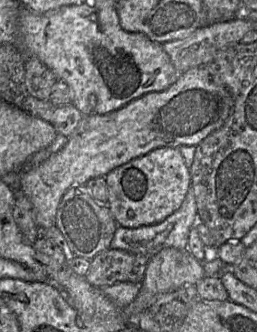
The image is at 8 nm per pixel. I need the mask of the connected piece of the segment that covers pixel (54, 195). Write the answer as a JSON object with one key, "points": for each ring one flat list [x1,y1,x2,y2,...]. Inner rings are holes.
{"points":[[205,66,189,69,168,89,149,92,130,101,122,108,107,114,85,115,65,146,39,166,25,172,20,180,20,191,33,204,34,218,40,229,56,225,56,216,63,195,73,186,87,184,96,177,106,177,113,169,160,147,197,146,209,134,219,129,229,118,235,104,231,91,215,82]]}

